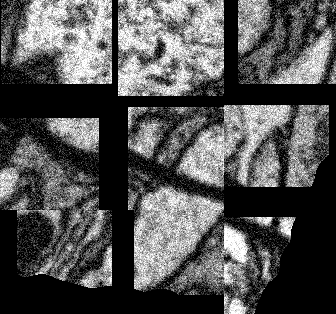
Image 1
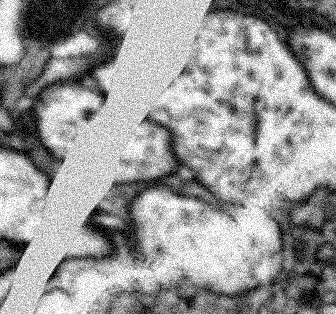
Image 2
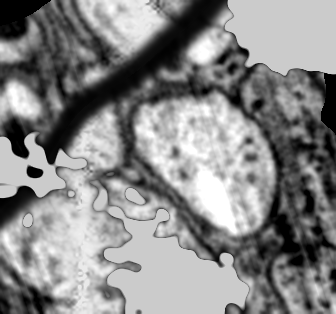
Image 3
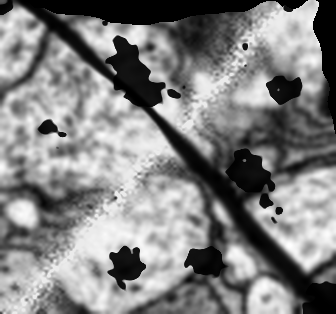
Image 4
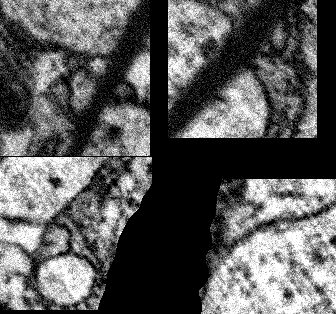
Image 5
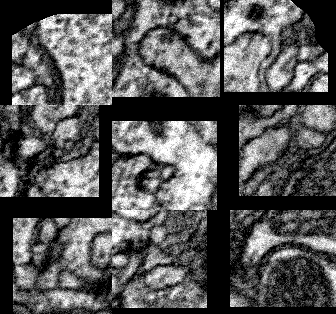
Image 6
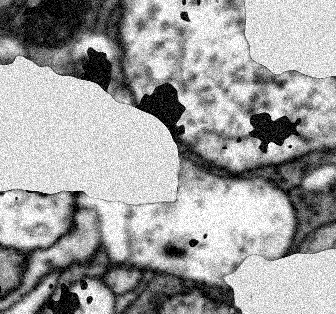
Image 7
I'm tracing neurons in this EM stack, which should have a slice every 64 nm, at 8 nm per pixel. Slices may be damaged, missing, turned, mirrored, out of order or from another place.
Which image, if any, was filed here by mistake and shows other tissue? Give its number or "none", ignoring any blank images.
6

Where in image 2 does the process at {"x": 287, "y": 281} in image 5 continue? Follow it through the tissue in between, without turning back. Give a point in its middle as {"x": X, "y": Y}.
{"x": 249, "y": 113}

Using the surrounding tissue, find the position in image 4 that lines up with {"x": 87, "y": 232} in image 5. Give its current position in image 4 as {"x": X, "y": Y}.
{"x": 219, "y": 304}

